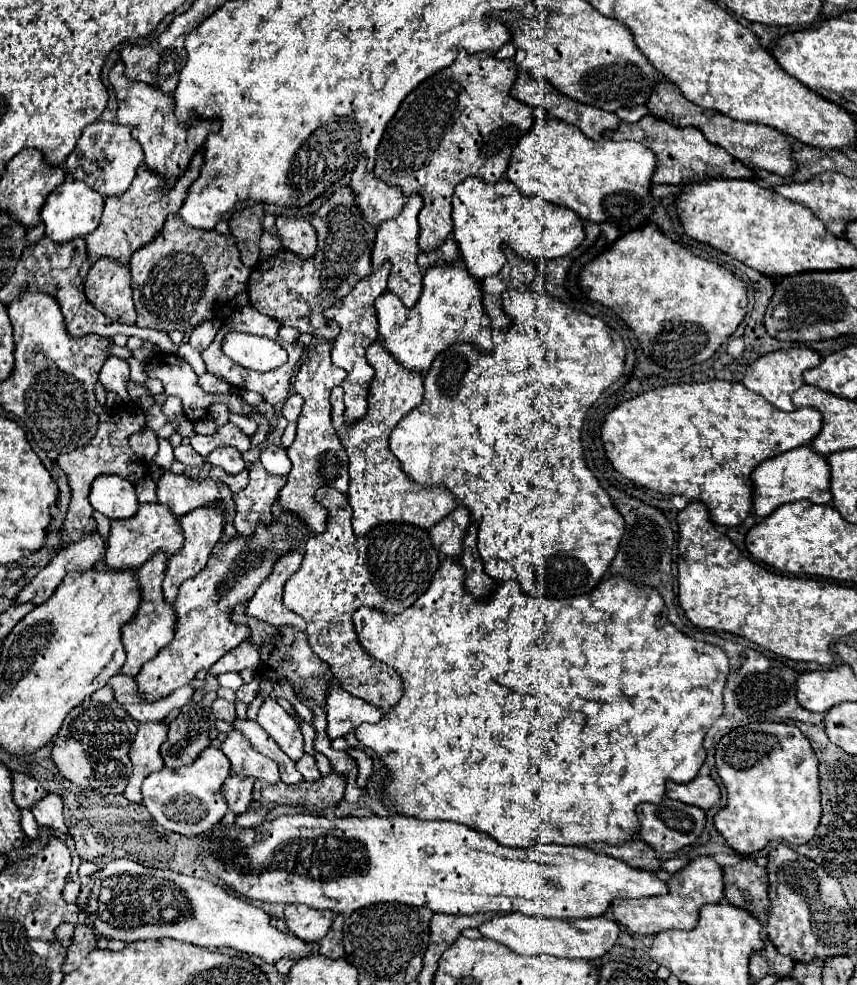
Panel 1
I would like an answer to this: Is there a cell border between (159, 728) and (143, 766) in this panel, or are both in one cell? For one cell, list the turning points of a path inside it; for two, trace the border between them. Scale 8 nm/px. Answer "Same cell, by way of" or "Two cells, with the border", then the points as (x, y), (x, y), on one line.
Same cell, by way of (148, 753)

